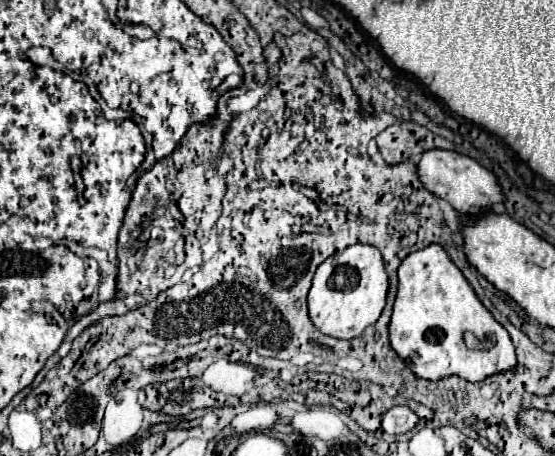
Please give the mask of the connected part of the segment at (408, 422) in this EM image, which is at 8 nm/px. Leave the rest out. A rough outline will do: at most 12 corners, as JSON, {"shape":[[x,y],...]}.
{"shape":[[393,406],[381,416],[387,434],[403,434],[417,424],[409,406]]}

